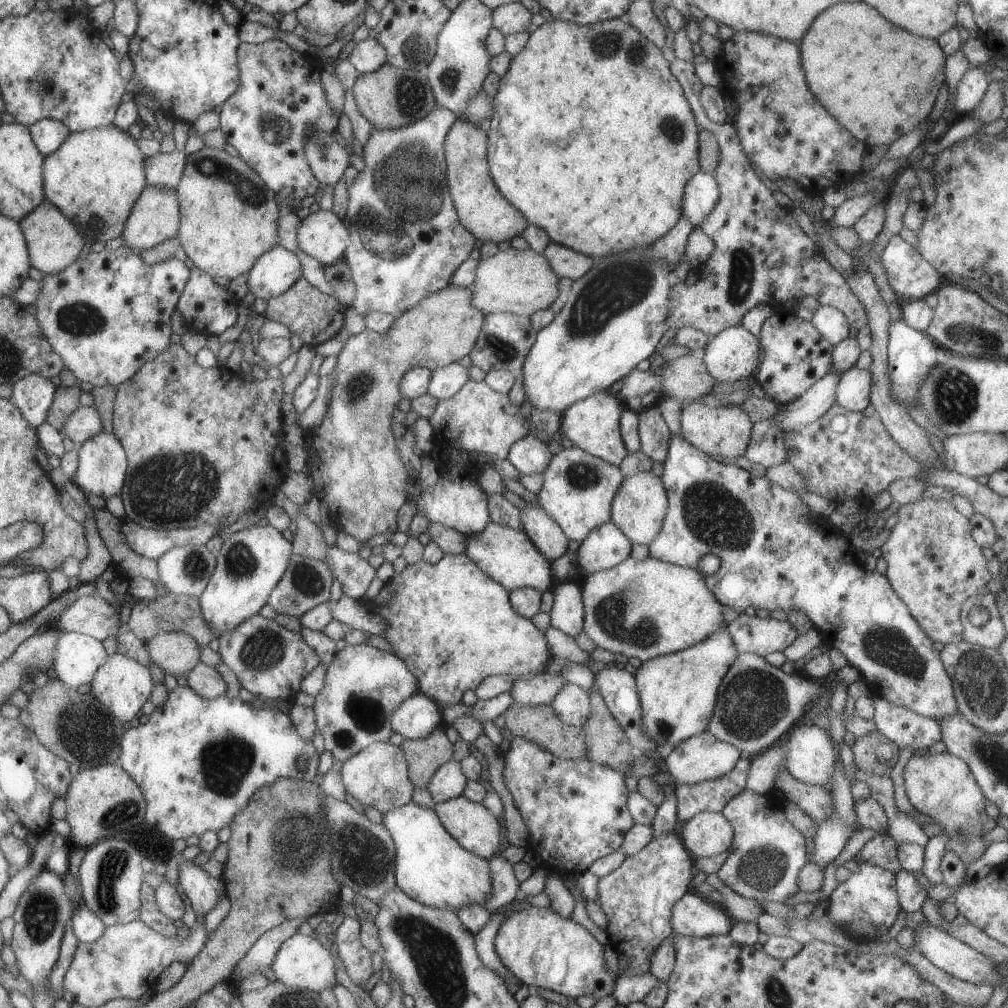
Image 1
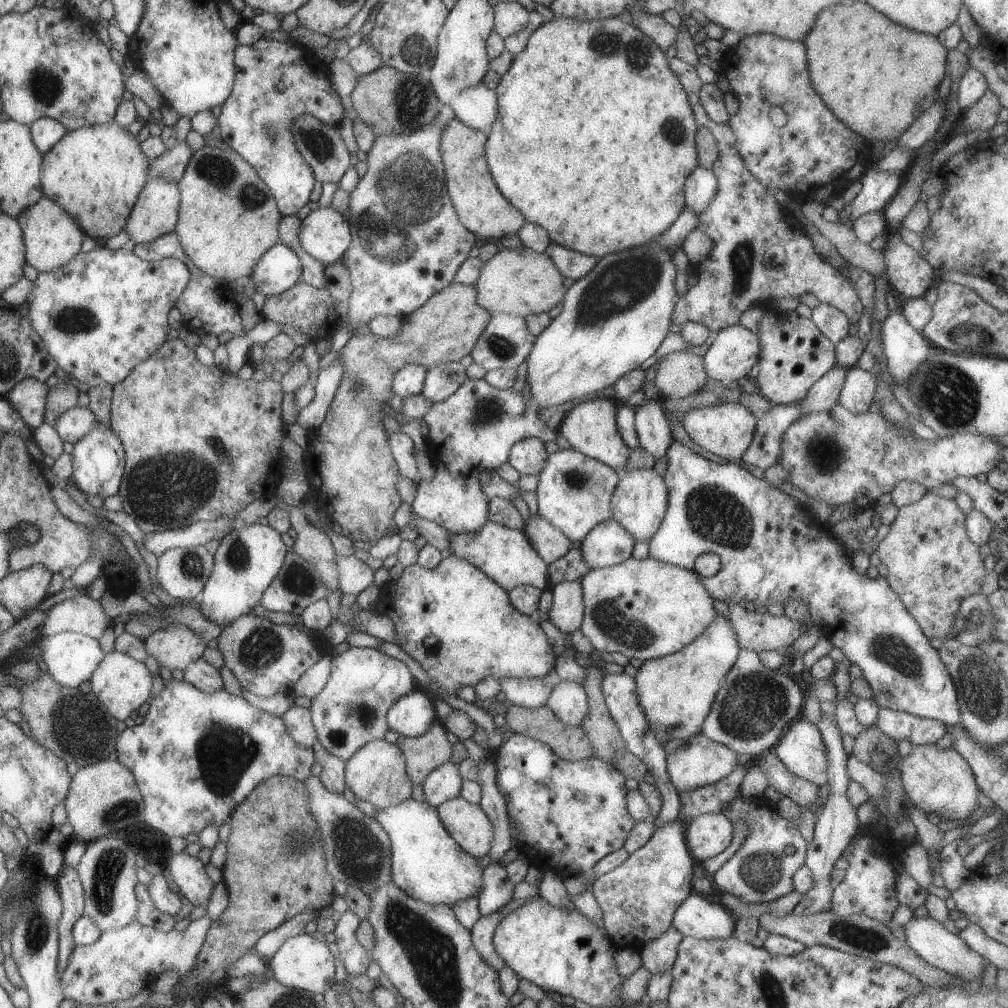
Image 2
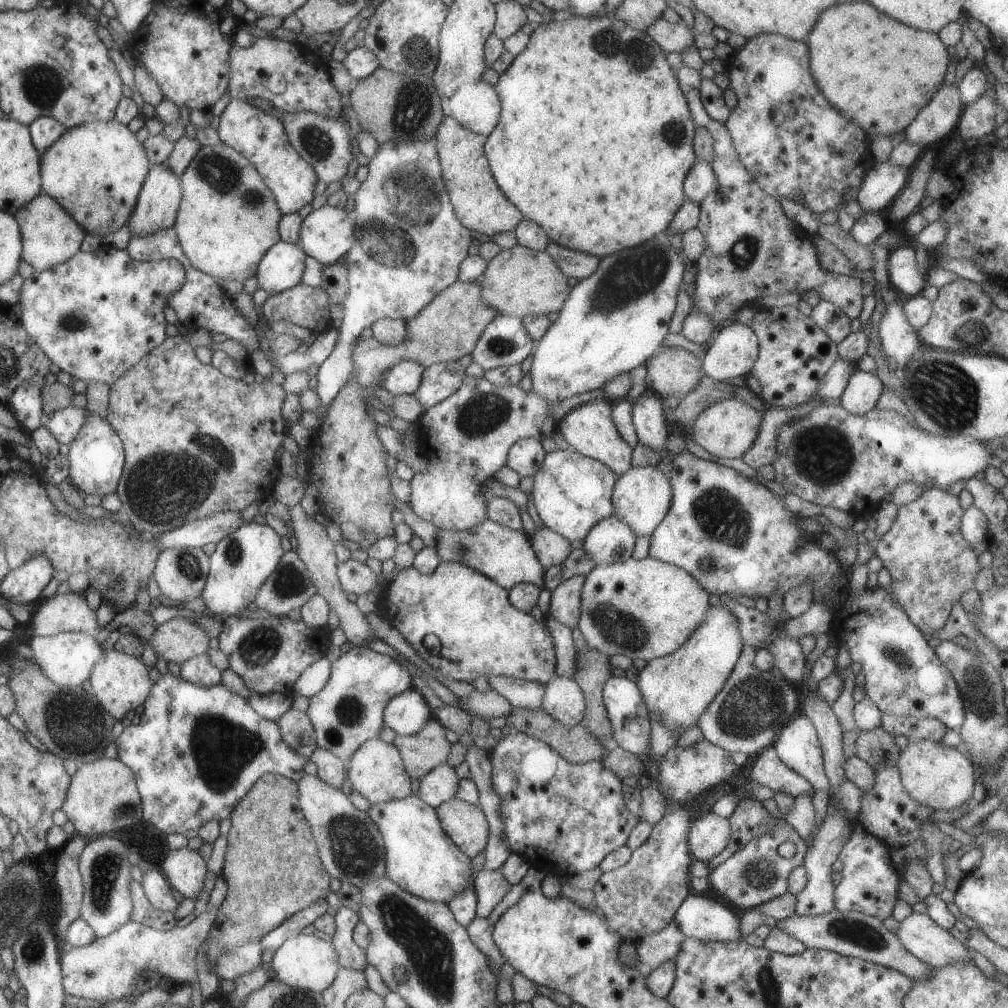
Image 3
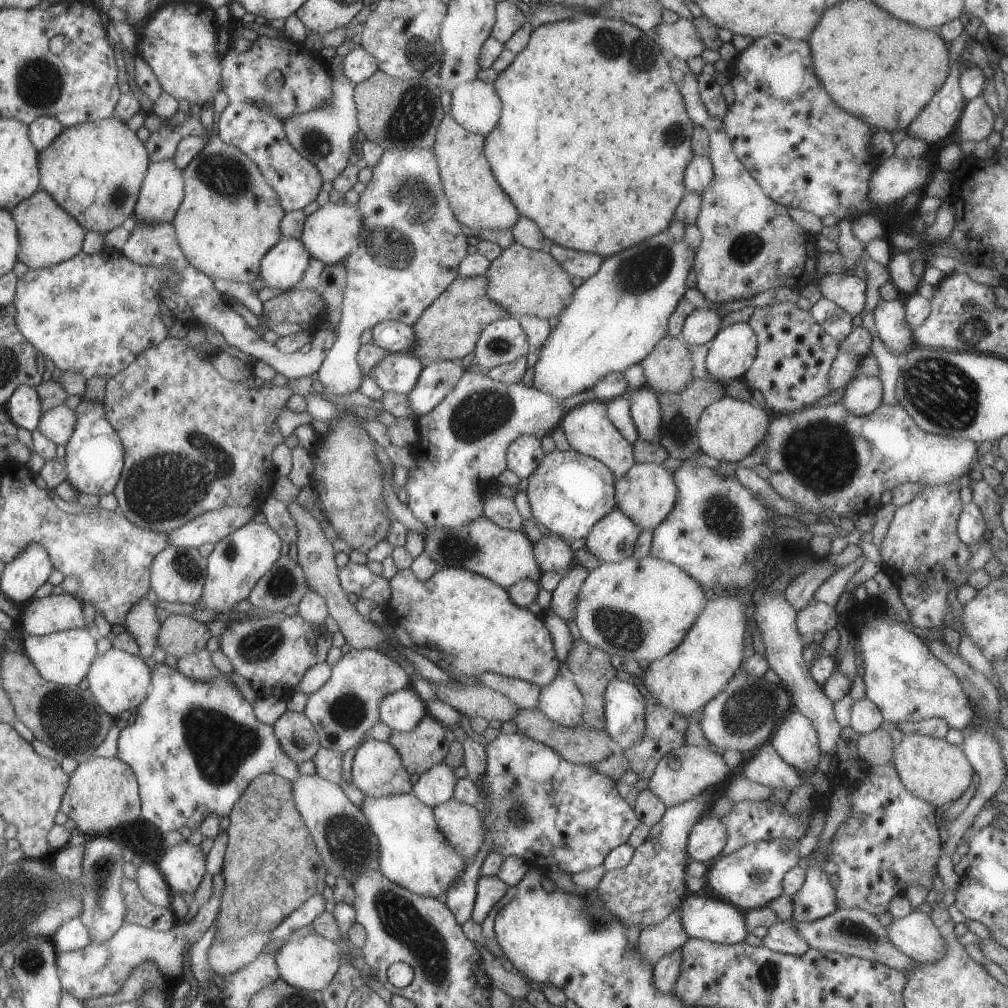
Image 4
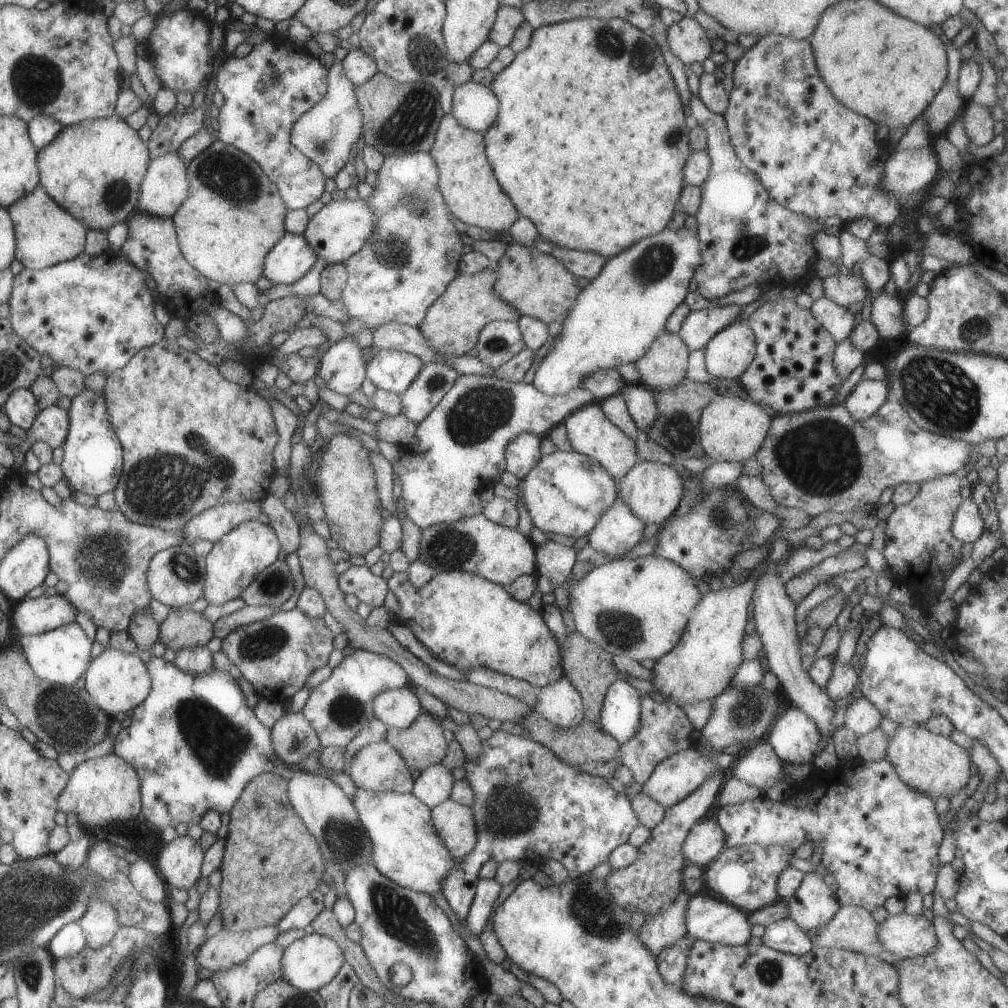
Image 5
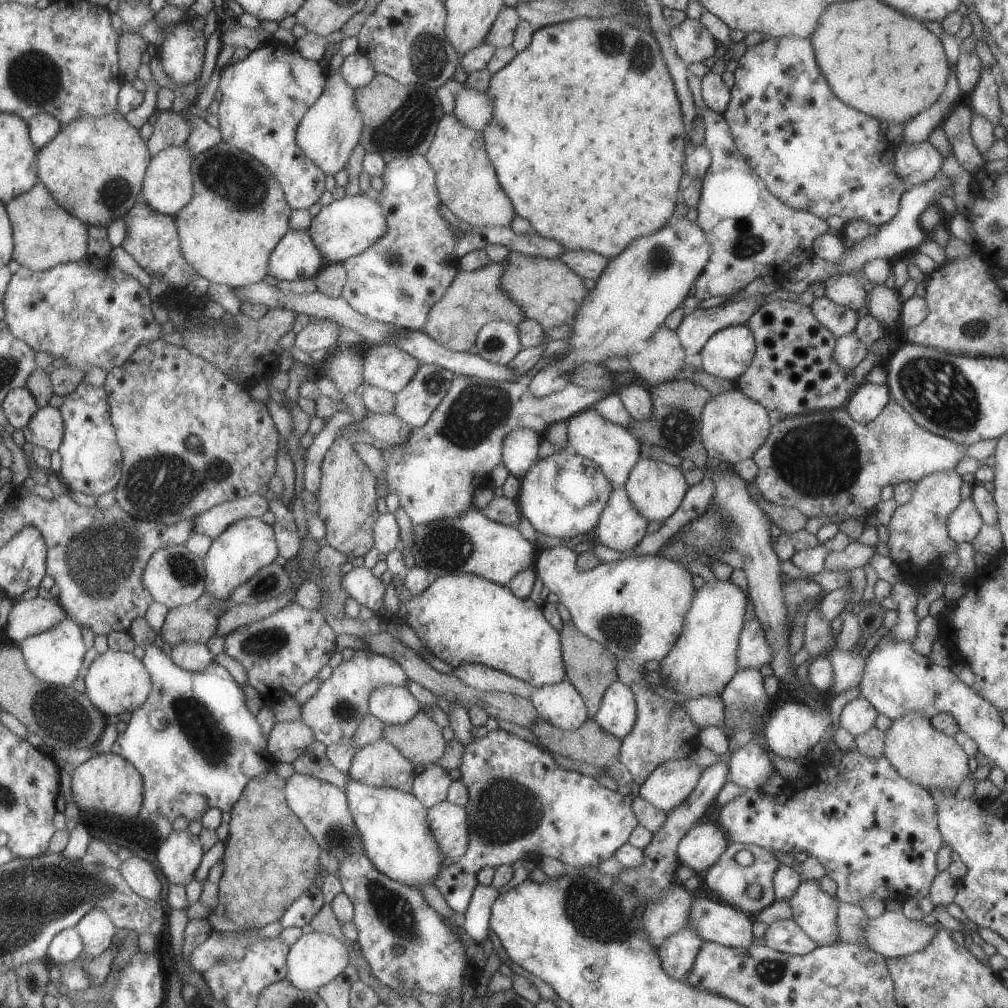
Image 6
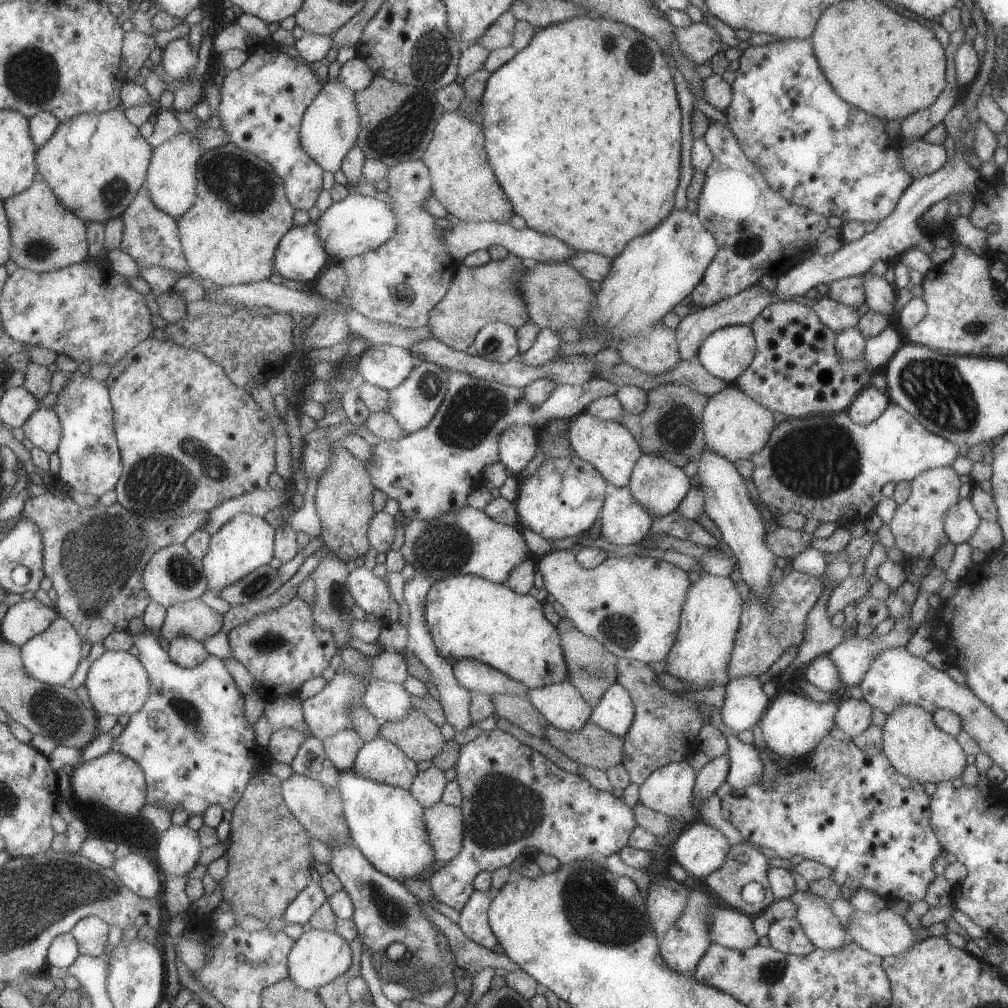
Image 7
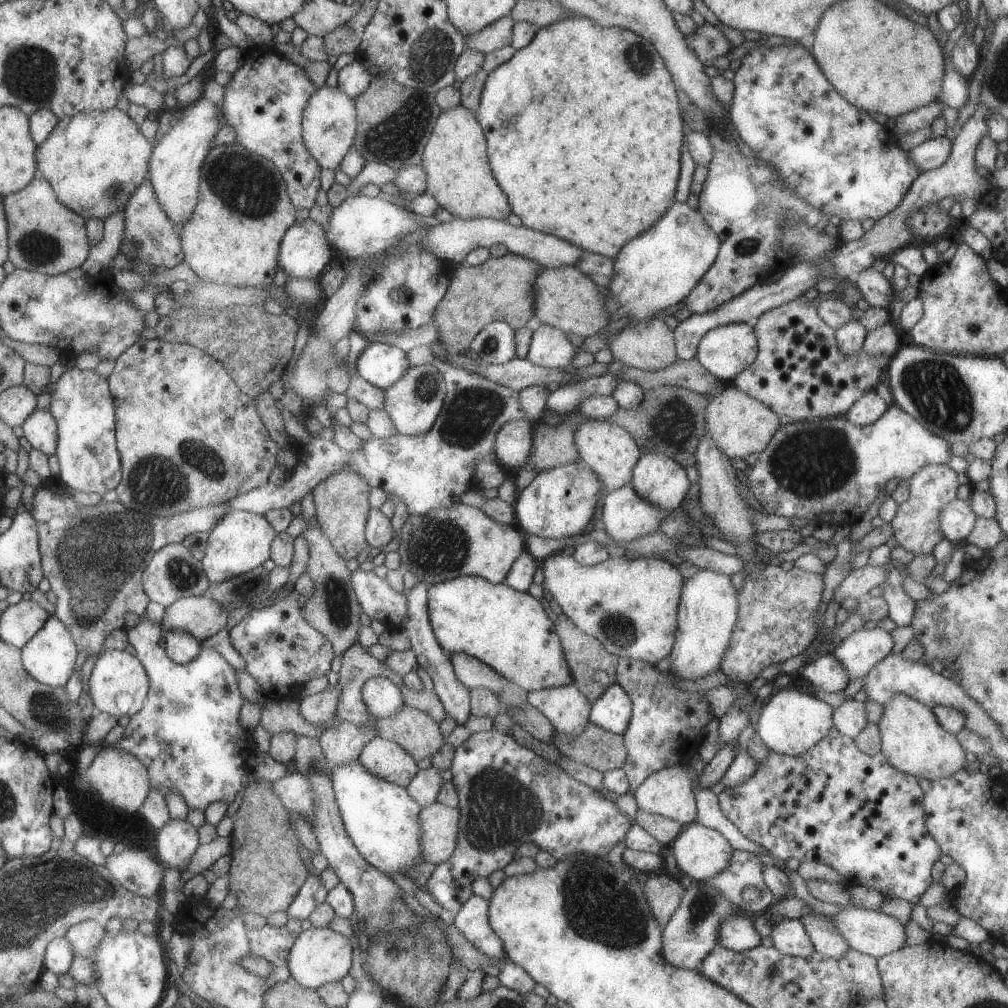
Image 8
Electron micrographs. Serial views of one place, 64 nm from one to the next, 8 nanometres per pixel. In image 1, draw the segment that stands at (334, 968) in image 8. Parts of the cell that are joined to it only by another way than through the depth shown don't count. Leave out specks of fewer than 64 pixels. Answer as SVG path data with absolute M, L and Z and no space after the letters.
M295 933L281 943L271 966L279 983L317 993L336 984L331 954L320 940Z

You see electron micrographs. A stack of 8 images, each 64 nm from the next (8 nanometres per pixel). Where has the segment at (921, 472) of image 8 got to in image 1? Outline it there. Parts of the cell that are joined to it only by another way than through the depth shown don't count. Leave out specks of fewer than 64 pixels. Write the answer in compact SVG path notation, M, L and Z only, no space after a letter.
M946 499L919 500L894 507L894 511L898 521L880 544L881 556L886 562L886 579L931 642L946 645L961 641L961 604L967 599L989 593L985 584L992 575L987 568L988 560L982 555L982 548L971 536L968 518Z

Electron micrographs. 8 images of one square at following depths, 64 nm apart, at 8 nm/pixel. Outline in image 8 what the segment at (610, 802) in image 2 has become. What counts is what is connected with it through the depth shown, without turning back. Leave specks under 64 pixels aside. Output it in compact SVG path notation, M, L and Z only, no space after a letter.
M495 728L473 733L461 746L454 748L450 770L451 782L458 794L456 847L453 854L433 870L423 887L444 908L447 917L453 916L472 895L472 882L477 877L488 877L495 870L507 866L519 845L531 842L539 850L551 854L556 861L564 861L573 854L603 859L617 843L624 840L633 824L613 801L604 798L599 791L575 780L556 764L549 764L535 751L521 746L511 734Z

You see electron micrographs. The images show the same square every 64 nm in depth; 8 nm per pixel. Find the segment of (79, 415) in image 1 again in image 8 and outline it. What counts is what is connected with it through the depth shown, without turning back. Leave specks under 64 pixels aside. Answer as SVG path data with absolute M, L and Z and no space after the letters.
M36 409L20 424L24 437L33 449L43 454L54 454L57 444L57 427L48 410Z

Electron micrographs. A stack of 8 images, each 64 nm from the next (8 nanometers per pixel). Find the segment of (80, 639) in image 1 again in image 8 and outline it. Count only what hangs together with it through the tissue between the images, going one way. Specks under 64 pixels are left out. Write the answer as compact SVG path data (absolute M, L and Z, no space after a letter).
M50 616L44 625L20 648L22 667L27 674L51 688L65 686L73 672L78 646L74 643L68 628L56 617Z

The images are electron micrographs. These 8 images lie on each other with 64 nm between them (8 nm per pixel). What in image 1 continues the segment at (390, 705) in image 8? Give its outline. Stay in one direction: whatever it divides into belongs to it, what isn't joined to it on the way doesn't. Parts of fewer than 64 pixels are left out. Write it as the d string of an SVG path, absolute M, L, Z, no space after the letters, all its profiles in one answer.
M421 692L404 700L393 711L390 723L403 739L424 739L433 729L444 726L441 708Z

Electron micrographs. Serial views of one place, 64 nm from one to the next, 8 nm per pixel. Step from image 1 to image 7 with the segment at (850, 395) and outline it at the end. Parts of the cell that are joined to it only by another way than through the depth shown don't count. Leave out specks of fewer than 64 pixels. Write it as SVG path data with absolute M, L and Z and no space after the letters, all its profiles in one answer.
M874 385L862 388L846 408L848 417L858 425L873 422L890 403L887 392L880 392Z

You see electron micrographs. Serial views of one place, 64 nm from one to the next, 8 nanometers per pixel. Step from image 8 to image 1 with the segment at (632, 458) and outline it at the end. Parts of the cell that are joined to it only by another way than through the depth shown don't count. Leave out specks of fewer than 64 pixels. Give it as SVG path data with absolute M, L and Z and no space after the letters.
M599 391L583 400L575 401L561 412L559 432L563 433L573 444L583 452L602 458L612 465L617 465L628 453L621 440L619 417L624 402L617 394L608 391Z

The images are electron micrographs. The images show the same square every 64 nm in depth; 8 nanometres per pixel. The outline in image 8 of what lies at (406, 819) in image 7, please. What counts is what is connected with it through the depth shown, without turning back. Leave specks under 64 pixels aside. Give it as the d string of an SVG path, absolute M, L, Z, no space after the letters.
M357 760L331 765L329 778L343 828L367 864L385 874L405 872L408 875L412 866L424 861L418 817L421 807L408 795L405 787L369 774Z

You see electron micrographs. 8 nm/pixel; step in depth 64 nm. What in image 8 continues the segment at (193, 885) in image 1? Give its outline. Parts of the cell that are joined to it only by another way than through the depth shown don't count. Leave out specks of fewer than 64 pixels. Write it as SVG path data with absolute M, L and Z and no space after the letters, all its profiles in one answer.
M169 819L155 838L155 850L165 869L185 870L200 845L198 832L187 820Z

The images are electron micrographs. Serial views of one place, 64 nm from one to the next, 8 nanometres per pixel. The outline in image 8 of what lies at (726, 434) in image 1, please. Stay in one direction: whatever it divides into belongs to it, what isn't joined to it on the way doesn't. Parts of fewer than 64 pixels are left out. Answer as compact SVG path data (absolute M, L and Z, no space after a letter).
M725 383L715 396L707 400L704 425L713 444L728 459L744 459L751 453L761 452L780 424L779 417L769 407L737 390L732 384Z

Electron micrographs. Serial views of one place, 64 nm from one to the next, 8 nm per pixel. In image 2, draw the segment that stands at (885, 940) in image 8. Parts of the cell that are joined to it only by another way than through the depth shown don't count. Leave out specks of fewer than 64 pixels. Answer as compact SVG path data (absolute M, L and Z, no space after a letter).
M929 916L924 919L911 917L904 927L905 944L925 962L963 981L979 981L981 979L981 972L986 965L986 960L974 950L970 950L959 935L947 931L940 922Z

